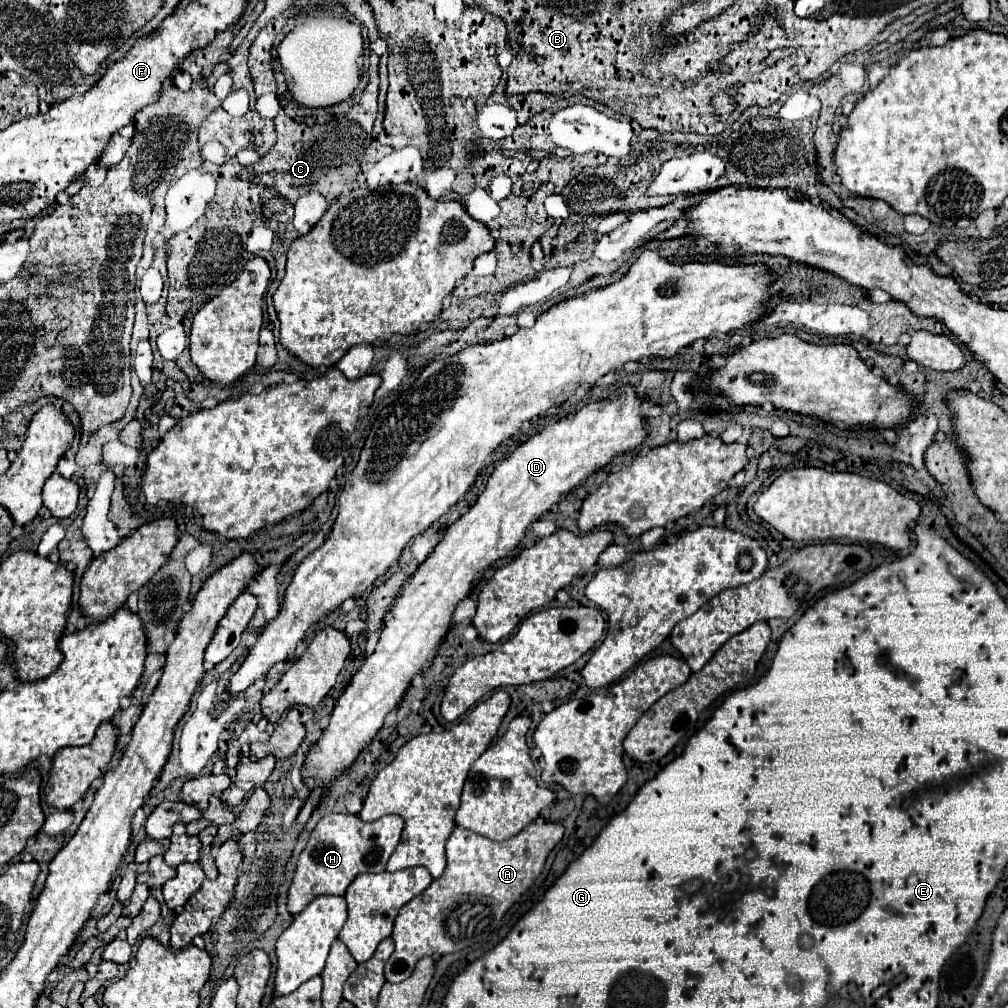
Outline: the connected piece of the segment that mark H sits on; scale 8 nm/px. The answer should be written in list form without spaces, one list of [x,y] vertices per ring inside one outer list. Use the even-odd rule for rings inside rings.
[[[350,813],[324,815],[310,833],[306,849],[298,857],[296,875],[288,891],[288,911],[292,915],[300,913],[318,895],[344,895],[346,887],[360,873],[384,871],[388,857],[400,841],[402,827],[404,821],[398,815],[384,815],[372,823],[364,823],[358,815]]]

